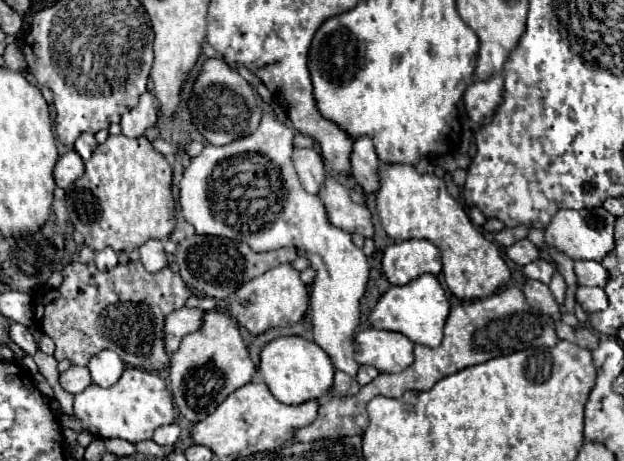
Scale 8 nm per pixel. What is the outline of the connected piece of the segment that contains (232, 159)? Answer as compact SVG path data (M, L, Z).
M264 111L260 127L252 135L228 143L224 147L206 143L204 149L190 159L190 165L184 169L184 175L178 183L182 215L196 229L196 233L244 241L256 253L292 247L298 255L320 255L324 263L310 263L310 267L316 271L314 283L310 287L314 341L330 355L338 371L344 371L354 377L358 373L358 363L354 361L352 339L360 321L360 297L364 295L368 283L368 259L362 249L352 243L348 231L336 229L328 223L328 215L322 207L320 197L304 191L292 165L292 139L294 131L288 125L280 123L270 111Z

